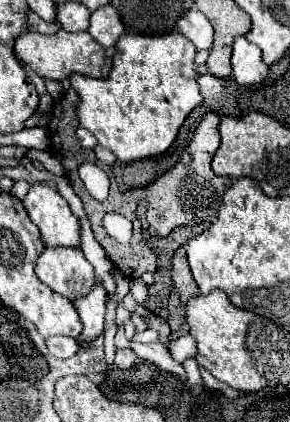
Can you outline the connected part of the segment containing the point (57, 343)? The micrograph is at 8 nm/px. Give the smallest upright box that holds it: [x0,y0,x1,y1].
[46,336,78,358]

